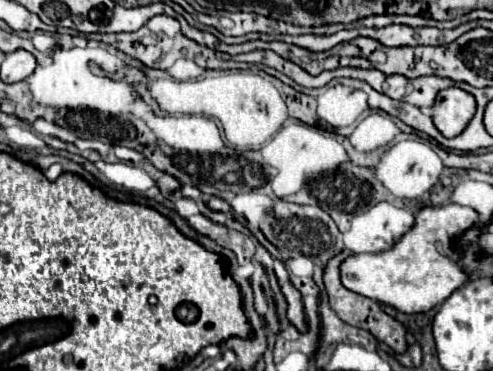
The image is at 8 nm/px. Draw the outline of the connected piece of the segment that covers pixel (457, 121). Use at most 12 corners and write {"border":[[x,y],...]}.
{"border":[[458,87],[438,93],[432,121],[456,137],[474,117],[476,101]]}

